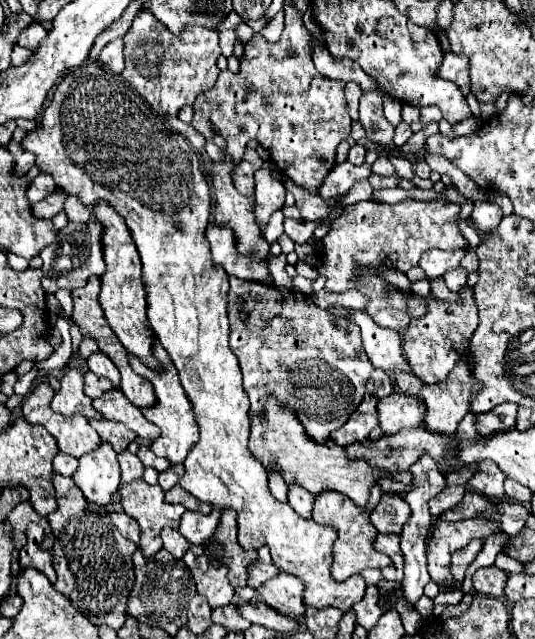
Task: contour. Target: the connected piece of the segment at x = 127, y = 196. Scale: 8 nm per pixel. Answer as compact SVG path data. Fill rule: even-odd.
M84 63L66 73L56 85L54 97L42 113L40 125L26 133L22 149L36 155L36 167L54 177L54 183L68 195L78 197L86 207L96 201L110 203L128 223L138 253L142 257L142 279L148 291L148 323L162 347L168 351L178 369L186 397L192 403L192 413L200 427L200 439L184 459L186 473L180 485L200 501L212 503L216 509L238 511L238 541L244 549L258 549L264 543L270 547L274 565L280 571L292 573L304 583L304 605L314 609L336 607L350 611L366 591L366 582L359 574L338 582L332 573L332 547L338 533L332 527L312 519L302 519L288 503L280 503L268 489L268 475L260 461L248 453L250 435L250 401L242 387L242 373L236 355L228 345L228 275L212 265L204 231L210 217L210 189L200 171L200 161L190 143L174 133L164 117L138 97L138 93L122 79L98 63Z

